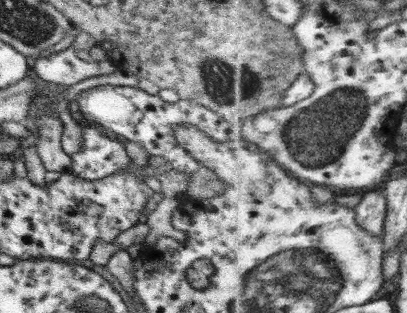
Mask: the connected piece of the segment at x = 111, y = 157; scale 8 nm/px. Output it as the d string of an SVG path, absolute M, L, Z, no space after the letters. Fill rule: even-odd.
M81 118L74 119L82 128L85 138L84 149L70 155L72 164L68 171L74 176L94 182L94 180L114 175L132 164L122 139L100 133L96 127L91 127L88 121L85 121L82 126Z

